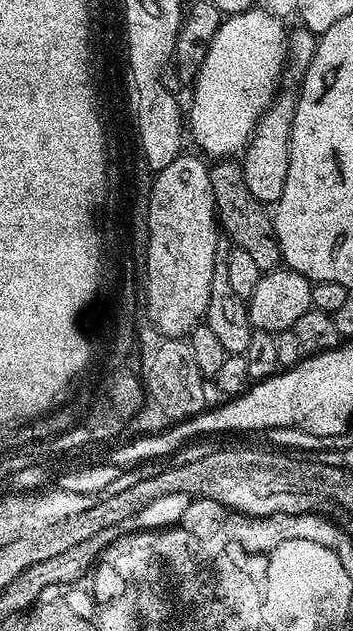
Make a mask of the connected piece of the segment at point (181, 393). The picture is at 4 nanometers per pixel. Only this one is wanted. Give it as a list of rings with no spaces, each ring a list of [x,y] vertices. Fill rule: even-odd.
[[[186,339],[162,340],[153,349],[153,354],[148,355],[143,370],[144,399],[141,409],[135,415],[138,419],[137,430],[140,434],[162,433],[178,423],[195,417],[206,409],[205,380],[193,360],[190,343]]]

